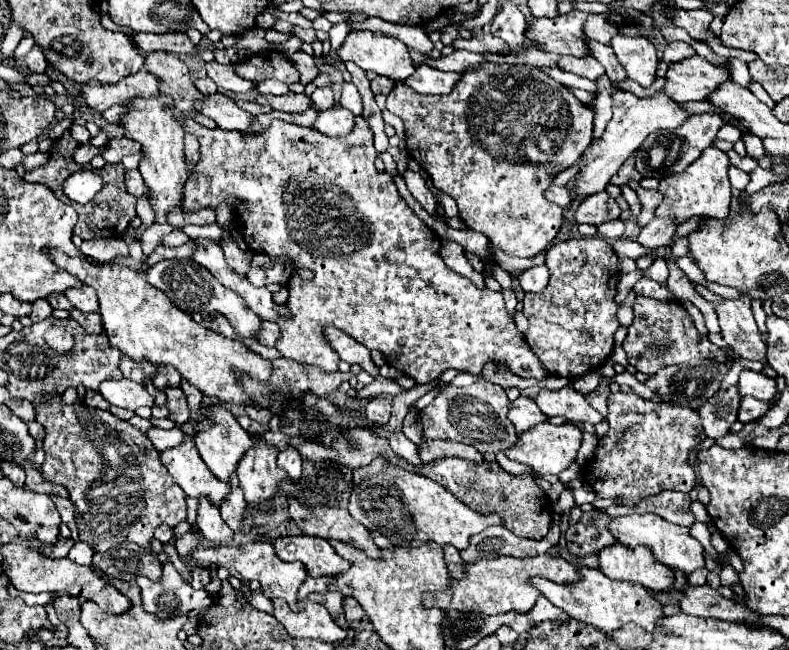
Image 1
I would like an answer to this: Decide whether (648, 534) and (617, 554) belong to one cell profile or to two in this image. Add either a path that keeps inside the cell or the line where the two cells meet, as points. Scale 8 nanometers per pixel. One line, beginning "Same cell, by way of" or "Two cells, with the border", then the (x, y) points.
Two cells, with the border (617, 543), (624, 544), (629, 548), (647, 545), (660, 563), (666, 564), (673, 569)

